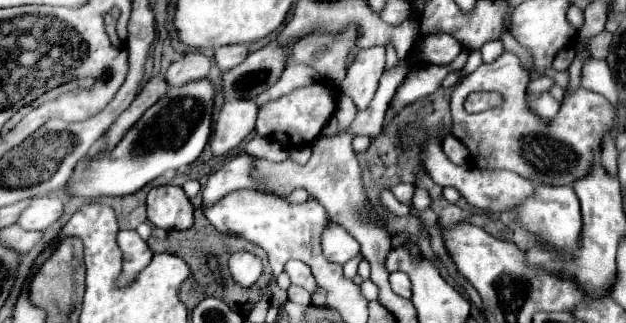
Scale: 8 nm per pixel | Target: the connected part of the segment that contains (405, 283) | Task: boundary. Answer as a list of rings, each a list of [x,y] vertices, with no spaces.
[[[401,271],[391,273],[391,275],[389,275],[389,283],[391,283],[391,289],[393,289],[397,295],[401,295],[401,297],[405,297],[405,299],[411,297],[411,281],[409,281],[409,277],[407,277],[405,273],[401,273]]]

